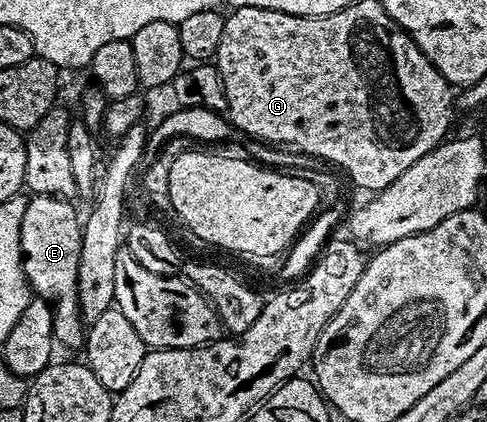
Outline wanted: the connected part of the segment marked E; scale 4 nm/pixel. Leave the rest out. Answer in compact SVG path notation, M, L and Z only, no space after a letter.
M32 195L20 226L20 248L25 278L30 289L50 301L53 310L52 330L58 345L80 349L84 345L85 324L77 304L77 276L81 220L72 201L64 197Z

